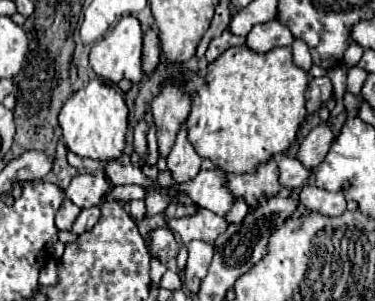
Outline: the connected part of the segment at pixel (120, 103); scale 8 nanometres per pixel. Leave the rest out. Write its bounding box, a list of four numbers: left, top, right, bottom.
[59,79,129,161]

